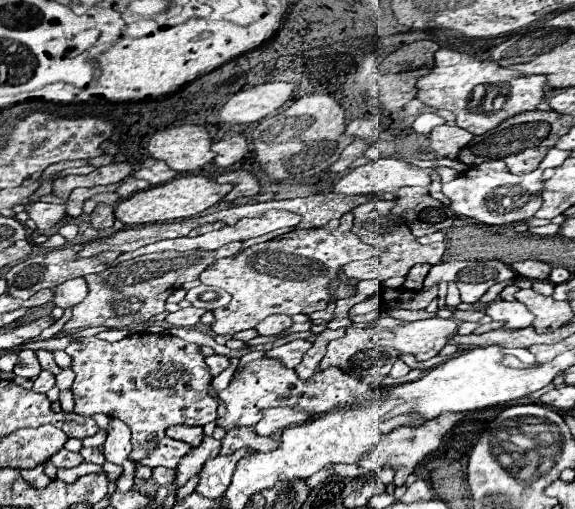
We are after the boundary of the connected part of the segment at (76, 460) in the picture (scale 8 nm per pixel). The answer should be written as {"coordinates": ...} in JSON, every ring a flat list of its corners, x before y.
{"coordinates":[[60,449,56,455,52,455,50,461,52,461,56,467,66,467,66,469,70,469,70,467,76,467,76,465,82,463,82,455,80,455,80,453,70,453,70,451,66,451,66,449]]}

